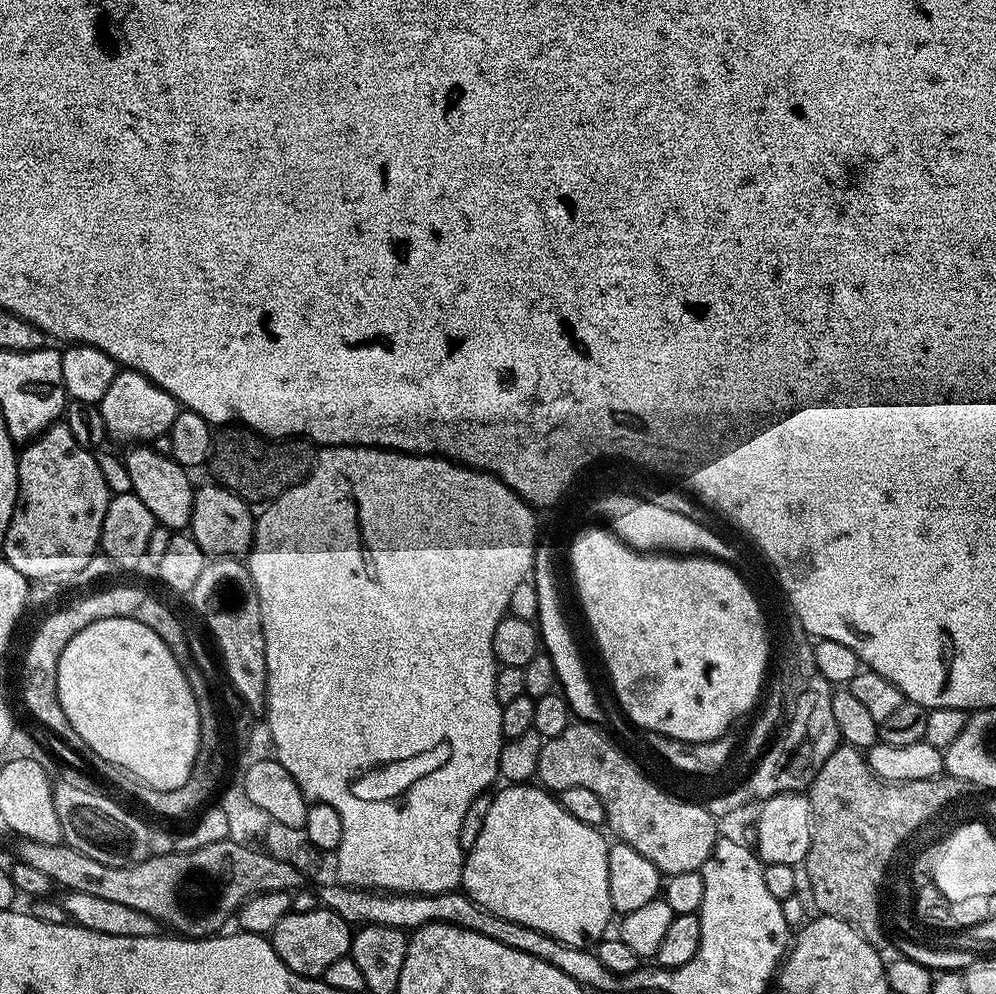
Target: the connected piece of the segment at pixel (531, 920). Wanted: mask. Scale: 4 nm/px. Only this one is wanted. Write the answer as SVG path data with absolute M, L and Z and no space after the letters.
M532 782L504 786L500 793L496 792L493 795L492 805L486 813L478 840L464 857L463 891L478 907L490 910L490 914L498 914L498 918L506 918L510 922L530 926L530 930L542 930L542 934L550 934L550 938L558 938L558 942L566 942L575 948L595 945L607 933L604 931L607 930L608 923L612 919L614 920L612 903L610 902L610 878L608 877L608 849L610 844L609 841L604 841L600 835L601 833L597 829L578 822L578 818L574 818L574 814L567 812L551 791L545 790Z

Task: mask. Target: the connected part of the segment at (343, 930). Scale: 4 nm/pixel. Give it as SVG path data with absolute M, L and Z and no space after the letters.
M319 906L305 913L289 911L271 930L270 939L278 958L299 976L309 978L323 977L326 966L338 962L338 958L352 951L352 933L350 924L329 908Z

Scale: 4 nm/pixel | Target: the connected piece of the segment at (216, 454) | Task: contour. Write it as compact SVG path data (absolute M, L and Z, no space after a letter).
M224 426L213 435L212 453L208 455L207 471L212 471L211 479L221 484L226 490L230 490L238 498L242 498L249 505L267 505L276 500L286 490L290 490L295 484L303 482L314 463L314 448L304 438L265 438L259 432L243 426Z

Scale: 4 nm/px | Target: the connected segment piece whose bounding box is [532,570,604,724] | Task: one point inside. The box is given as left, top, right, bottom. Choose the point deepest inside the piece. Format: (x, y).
(557, 640)

